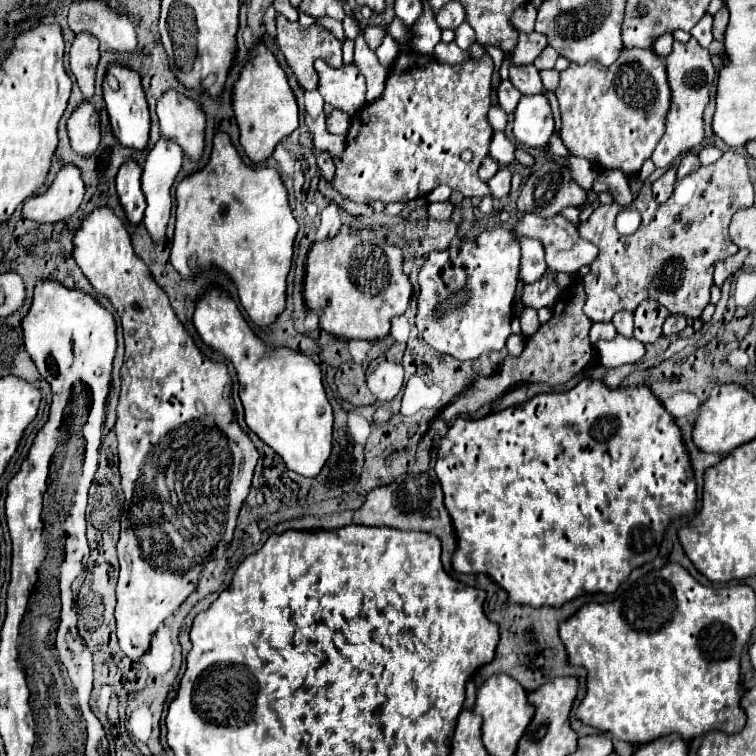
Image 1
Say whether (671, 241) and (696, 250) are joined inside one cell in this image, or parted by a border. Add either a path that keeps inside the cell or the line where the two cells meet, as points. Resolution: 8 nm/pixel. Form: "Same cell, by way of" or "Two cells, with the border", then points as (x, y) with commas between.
Same cell, by way of (685, 244)

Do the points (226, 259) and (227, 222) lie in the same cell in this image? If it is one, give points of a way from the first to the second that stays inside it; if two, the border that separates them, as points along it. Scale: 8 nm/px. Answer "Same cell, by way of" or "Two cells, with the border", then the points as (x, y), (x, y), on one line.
Same cell, by way of (230, 241)

